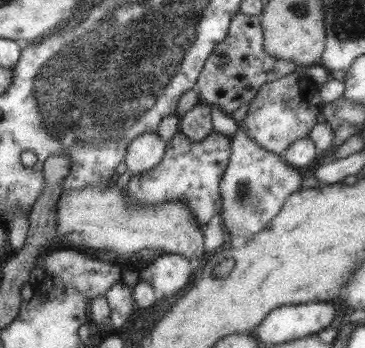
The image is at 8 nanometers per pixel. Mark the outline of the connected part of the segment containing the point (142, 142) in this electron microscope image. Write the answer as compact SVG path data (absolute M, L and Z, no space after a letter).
M158 132L144 133L131 141L126 149L125 164L131 176L151 170L165 155L167 144Z

